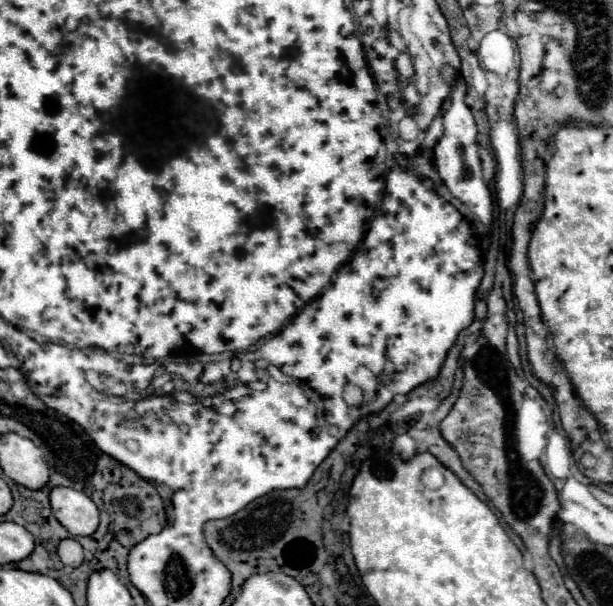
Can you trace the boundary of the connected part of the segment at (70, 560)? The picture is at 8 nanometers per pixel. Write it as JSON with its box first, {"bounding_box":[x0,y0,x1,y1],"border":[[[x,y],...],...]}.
{"bounding_box":[57,538,83,568],"border":[[[71,538],[59,542],[57,554],[59,554],[61,562],[65,566],[71,566],[71,568],[81,566],[81,562],[83,562],[83,548],[81,548],[81,544],[77,540],[71,540]]]}

